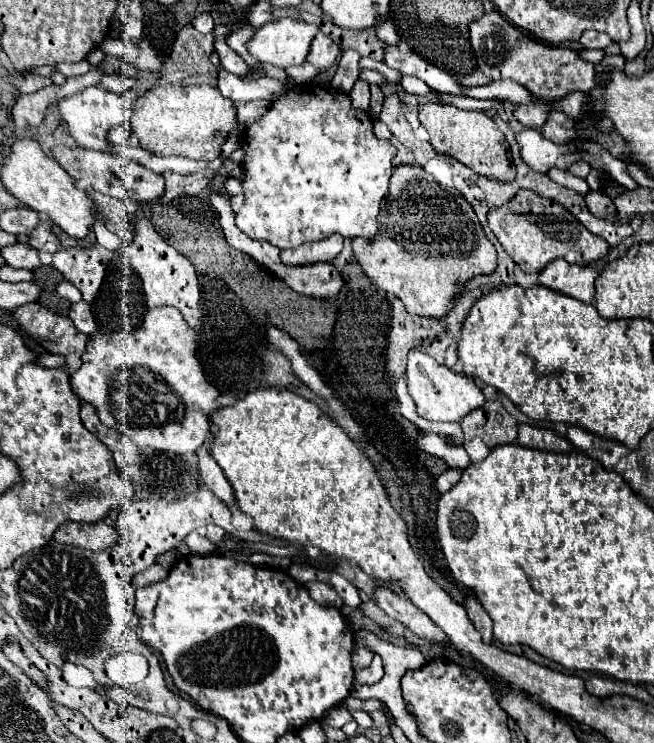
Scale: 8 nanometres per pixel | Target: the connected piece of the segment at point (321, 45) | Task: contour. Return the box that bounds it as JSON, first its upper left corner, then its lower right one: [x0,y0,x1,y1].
[307,32,339,70]

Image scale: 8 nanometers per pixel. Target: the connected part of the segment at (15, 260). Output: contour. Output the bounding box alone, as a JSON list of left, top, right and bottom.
[1,244,41,270]

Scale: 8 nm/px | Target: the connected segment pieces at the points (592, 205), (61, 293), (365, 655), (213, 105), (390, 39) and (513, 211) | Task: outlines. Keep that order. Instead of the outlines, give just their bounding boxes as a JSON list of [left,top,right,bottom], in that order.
[[585,192,617,218],[55,280,81,304],[351,648,371,668],[131,84,237,160],[373,18,399,44],[487,188,609,274]]

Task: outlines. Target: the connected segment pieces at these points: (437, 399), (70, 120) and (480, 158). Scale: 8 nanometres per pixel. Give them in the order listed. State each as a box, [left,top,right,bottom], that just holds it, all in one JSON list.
[[407,350,485,422],[59,86,131,150],[419,102,515,182]]

